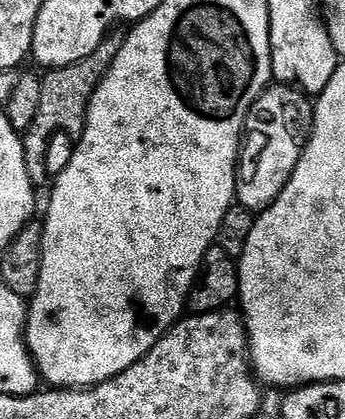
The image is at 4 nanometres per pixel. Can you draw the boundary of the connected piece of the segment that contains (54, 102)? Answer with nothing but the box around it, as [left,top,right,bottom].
[25,33,124,168]

